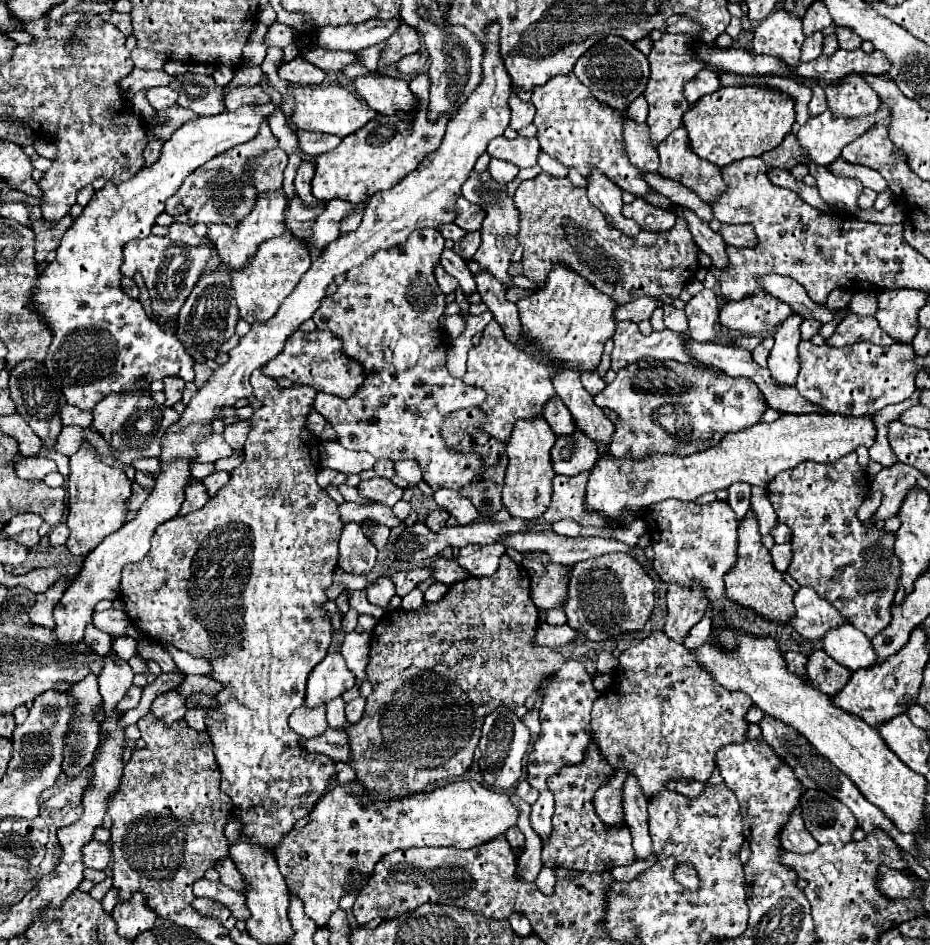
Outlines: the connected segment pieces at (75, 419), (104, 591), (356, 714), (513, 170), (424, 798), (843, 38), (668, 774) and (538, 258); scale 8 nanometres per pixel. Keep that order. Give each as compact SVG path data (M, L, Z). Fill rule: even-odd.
M67 404L67 408L61 408L61 422L65 426L77 424L81 428L89 428L91 422L93 422L93 414L91 412L85 412L81 408L73 408L71 404Z
M489 26L487 40L485 40L485 52L483 52L483 80L475 88L475 92L467 98L467 102L457 110L457 114L449 120L447 132L443 136L441 146L425 156L425 160L407 174L399 184L395 184L389 190L377 192L369 198L365 210L363 210L363 222L357 230L349 232L349 236L341 236L335 242L331 242L327 248L323 248L321 256L311 264L311 268L303 274L297 288L287 296L287 300L281 304L277 314L267 322L253 324L251 332L239 340L239 344L229 352L229 362L225 366L219 366L215 374L209 378L209 382L191 398L185 412L181 414L181 420L169 428L165 440L163 440L163 452L161 452L161 472L155 476L155 488L151 490L147 502L141 506L137 516L123 524L117 532L103 538L103 542L89 552L89 556L83 562L83 570L77 574L77 578L71 582L71 586L65 590L61 600L57 602L53 610L55 618L55 638L59 644L77 644L83 640L83 634L87 630L87 624L91 622L93 608L101 600L115 600L121 594L121 568L129 562L143 560L149 552L149 542L153 538L153 532L159 524L179 514L181 502L183 502L183 488L191 478L189 464L197 456L193 452L193 442L199 438L199 434L205 434L211 430L211 420L215 412L221 406L233 406L239 398L251 398L253 386L249 382L249 376L255 368L261 368L267 360L273 360L285 346L285 340L305 322L313 316L313 312L319 308L321 300L325 298L325 288L335 280L335 276L349 272L355 266L361 266L367 258L371 258L379 248L393 248L397 244L403 244L407 236L417 228L439 228L441 224L455 220L455 204L461 196L461 184L469 178L469 172L473 172L473 166L477 158L487 150L489 140L503 134L503 130L509 126L509 104L507 98L511 94L511 80L503 66L503 60L499 56L499 26Z
M355 698L349 704L345 704L345 714L347 714L347 722L357 722L363 716L363 708L365 708L365 700L363 698Z
M491 158L491 162L489 162L489 174L493 174L493 178L499 180L501 184L511 182L511 180L517 176L517 172L519 172L517 166L507 164L507 162L503 162L503 160Z
M357 780L337 784L321 796L309 814L307 826L285 834L275 848L275 858L289 886L289 894L301 898L305 914L317 926L325 926L329 916L339 908L345 880L349 880L353 868L357 868L361 886L365 886L379 858L393 850L405 850L409 846L475 848L505 834L517 824L519 814L505 792L491 790L475 780L451 782L431 792L415 792L389 802L357 800L353 788L357 788Z
M835 26L835 36L839 40L839 46L845 50L861 48L861 38L855 32L849 32L849 28L837 28Z
M657 630L643 638L639 644L629 646L619 656L619 668L613 674L613 684L609 692L603 692L591 710L591 728L595 744L599 746L601 756L613 768L613 774L607 776L605 784L595 792L593 804L595 812L607 826L625 826L623 814L623 784L633 774L645 794L645 798L657 796L657 792L667 790L671 780L697 780L707 782L715 764L715 754L727 744L743 744L747 742L749 722L745 720L753 702L745 692L727 692L719 684L711 682L709 674L699 666L681 666L683 658L691 658L689 650L681 650L681 644L673 644L665 632Z
M541 172L539 176L535 176L531 180L523 180L519 184L513 200L519 210L517 242L523 246L523 260L521 260L523 274L529 280L533 280L537 286L545 282L547 272L555 262L563 262L569 268L573 268L577 274L587 278L595 288L613 296L617 304L625 304L635 298L641 298L641 296L669 294L673 298L679 298L683 286L689 284L699 270L699 262L697 262L699 248L697 248L683 218L677 218L677 224L669 232L663 232L663 234L641 232L637 238L627 238L619 230L615 230L607 224L607 220L599 212L599 208L593 208L593 204L589 204L583 188L575 188L569 180L549 176L547 172Z

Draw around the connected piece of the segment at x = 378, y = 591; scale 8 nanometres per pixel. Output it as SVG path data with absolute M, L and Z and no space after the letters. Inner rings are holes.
M379 576L375 582L371 582L367 586L365 592L367 592L367 598L371 604L381 606L381 608L389 608L389 600L395 594L395 586L389 576Z

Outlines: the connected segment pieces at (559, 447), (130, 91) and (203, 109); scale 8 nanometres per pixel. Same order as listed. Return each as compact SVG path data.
M573 432L573 436L557 436L557 442L551 450L553 470L557 474L579 474L591 470L597 462L597 448L581 436L581 432Z
M135 68L125 82L121 82L121 94L131 100L137 92L141 90L147 90L151 86L167 86L169 82L173 80L173 76L169 76L167 72L163 70L157 70L157 72L145 72L145 70L139 70Z
M185 72L175 76L175 88L179 92L177 106L193 110L199 116L215 116L225 110L223 88L211 76Z

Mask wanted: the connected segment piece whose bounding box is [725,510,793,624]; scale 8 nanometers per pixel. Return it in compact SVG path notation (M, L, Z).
M749 510L745 518L739 522L739 546L737 546L737 564L725 574L725 588L727 588L727 598L757 610L761 616L769 620L777 620L787 624L789 618L793 616L793 590L791 586L783 580L783 574L775 570L771 562L769 550L761 544L761 534L757 528L757 518Z

